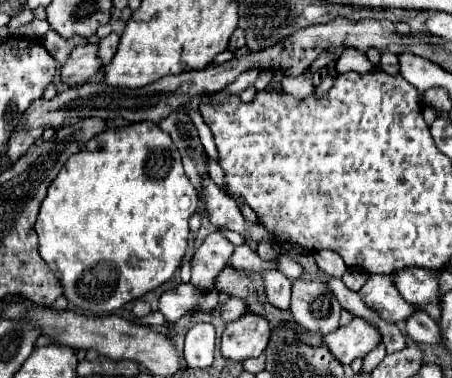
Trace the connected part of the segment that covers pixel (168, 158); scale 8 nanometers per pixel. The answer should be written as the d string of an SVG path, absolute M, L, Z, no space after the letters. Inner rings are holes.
M137 122L137 124L131 124L127 128L105 130L97 136L93 136L77 154L73 154L65 162L65 166L61 168L57 178L51 182L51 186L47 190L47 198L41 204L37 224L35 224L35 232L39 236L39 252L41 252L43 260L47 262L47 266L55 272L57 280L61 282L63 296L73 306L81 308L83 312L91 312L91 314L109 314L109 312L121 308L123 304L137 300L143 294L155 290L157 286L161 286L163 282L167 282L173 276L173 272L179 268L181 258L185 254L187 238L189 238L189 224L187 222L189 222L191 214L195 214L197 204L199 204L197 190L193 188L189 178L185 176L185 170L181 164L181 154L177 150L177 146L171 142L171 138L163 130L159 130L159 126L155 122Z

